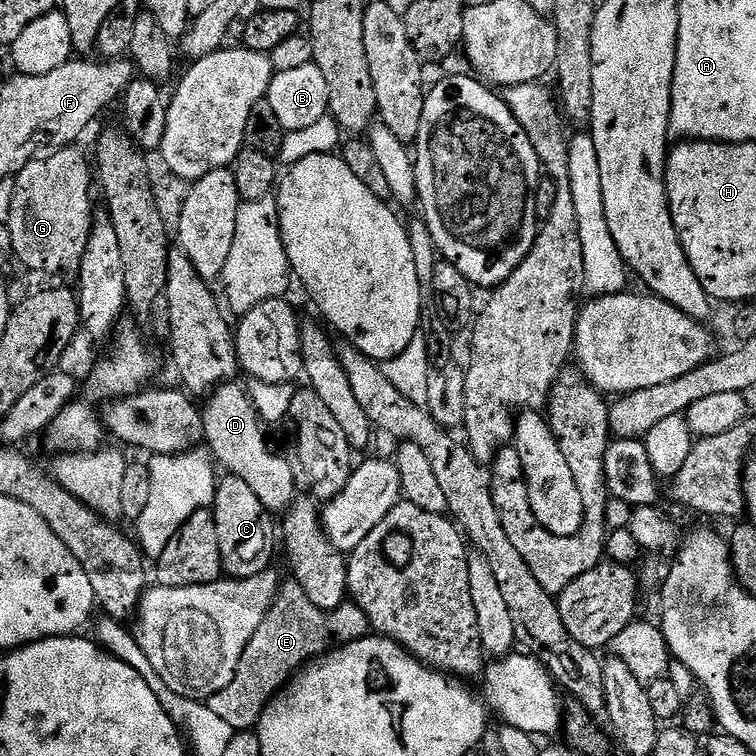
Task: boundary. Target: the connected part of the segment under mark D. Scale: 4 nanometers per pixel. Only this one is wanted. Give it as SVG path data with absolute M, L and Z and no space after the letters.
M229 382L220 385L219 388L215 389L215 391L207 397L207 400L208 405L203 405L202 408L204 440L214 457L215 463L219 465L227 475L237 476L238 478L242 478L244 482L249 483L250 488L258 494L258 498L260 498L262 504L266 506L268 512L273 514L283 514L287 512L292 501L297 499L298 496L298 491L296 492L297 469L294 467L294 464L294 469L292 469L290 461L283 460L280 456L275 456L275 454L268 449L268 440L264 437L263 426L260 425L261 409L258 407L258 404L258 409L256 409L255 402L248 397L247 390L240 385L240 382Z

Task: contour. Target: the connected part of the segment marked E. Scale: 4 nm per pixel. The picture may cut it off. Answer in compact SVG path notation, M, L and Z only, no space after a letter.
M281 583L280 590L276 594L276 601L272 603L272 609L266 614L262 626L258 626L258 630L254 630L254 638L250 638L250 642L242 654L242 662L238 662L234 682L230 682L230 686L226 686L226 690L211 696L206 701L208 708L214 710L214 714L218 714L218 718L222 718L222 722L230 722L230 726L234 730L255 729L262 710L266 710L272 697L285 684L289 683L308 661L323 656L331 649L340 648L343 644L361 640L363 636L369 635L369 632L368 615L354 602L345 602L342 607L335 608L333 612L324 612L314 602L310 602L310 598L306 596L306 590L299 583Z

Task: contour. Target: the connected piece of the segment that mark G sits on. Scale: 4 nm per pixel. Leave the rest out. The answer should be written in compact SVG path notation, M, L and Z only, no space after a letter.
M71 146L41 155L15 175L16 193L9 222L12 248L21 262L36 272L75 269L86 254L94 219L94 168L78 148Z

